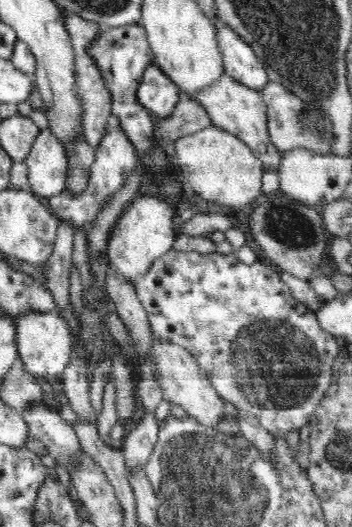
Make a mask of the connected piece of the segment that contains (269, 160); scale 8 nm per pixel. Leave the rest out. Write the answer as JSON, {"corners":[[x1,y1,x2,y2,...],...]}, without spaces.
{"corners":[[224,72,220,75,220,78,212,81,208,86,202,87,197,93,187,98,194,103,198,103,198,106,204,109,214,127,220,127,242,139,252,149,256,158,263,162,264,171,277,172,282,152,270,140,267,129,267,108,261,98,261,91,240,84,235,78,232,78,232,75,227,75]]}

